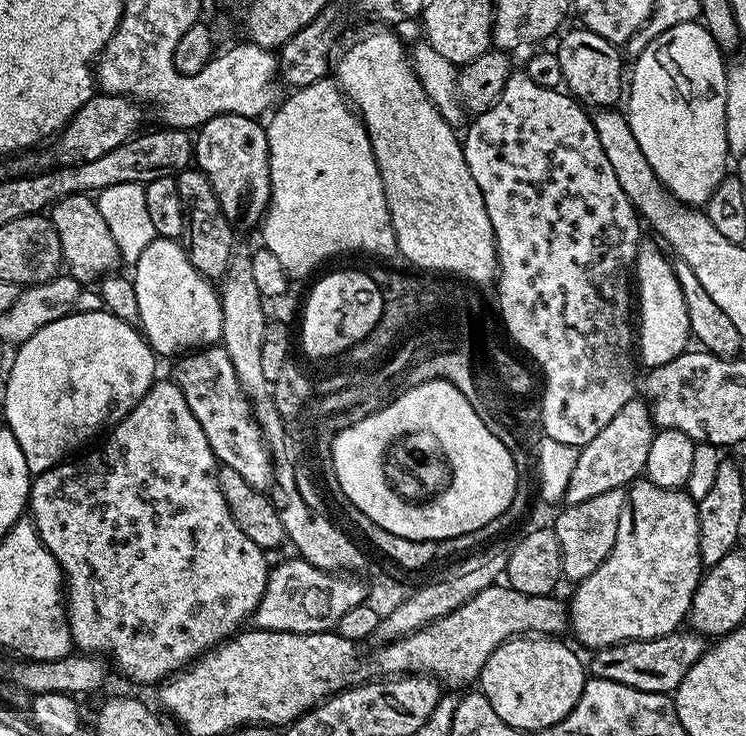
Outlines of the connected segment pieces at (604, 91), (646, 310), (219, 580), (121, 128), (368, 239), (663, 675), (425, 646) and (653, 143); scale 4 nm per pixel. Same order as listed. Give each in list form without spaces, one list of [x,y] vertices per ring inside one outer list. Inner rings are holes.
[[[575,26],[559,37],[560,45],[554,48],[558,62],[562,66],[563,87],[581,105],[599,110],[611,108],[621,103],[626,88],[626,64],[620,61],[621,49],[606,38],[594,34],[589,28]],[[564,36],[564,37],[563,37]]]
[[[641,243],[634,265],[634,296],[638,301],[638,360],[651,370],[681,356],[692,336],[686,299],[675,276],[673,261],[667,260],[654,245]]]
[[[160,378],[153,382],[146,395],[132,407],[130,414],[113,424],[103,440],[104,445],[101,448],[96,448],[93,452],[85,451],[76,458],[81,460],[73,459],[71,462],[55,464],[53,468],[39,473],[33,479],[28,495],[30,519],[36,525],[46,550],[54,554],[60,567],[66,585],[66,611],[73,645],[81,653],[95,654],[109,661],[112,659],[120,667],[121,674],[136,684],[156,686],[199,660],[205,652],[211,652],[213,648],[235,636],[247,625],[244,624],[247,620],[249,623],[266,590],[270,563],[264,557],[267,556],[265,549],[254,546],[253,540],[246,538],[246,534],[242,534],[239,529],[238,522],[234,522],[234,514],[230,514],[230,506],[226,506],[226,498],[220,489],[218,461],[214,450],[206,433],[202,431],[202,426],[198,426],[198,418],[194,418],[190,406],[186,406],[186,396],[182,394],[182,390],[178,390],[175,380]]]
[[[94,94],[75,112],[68,123],[60,129],[55,137],[56,152],[65,156],[68,162],[83,162],[102,158],[102,154],[110,154],[114,146],[122,146],[122,142],[132,139],[141,131],[140,123],[144,120],[145,109],[137,101],[127,96],[110,96]]]
[[[325,78],[305,88],[296,88],[293,93],[288,101],[285,99],[271,113],[272,121],[266,124],[272,199],[262,221],[263,247],[268,248],[278,262],[282,262],[292,278],[310,275],[336,251],[352,252],[361,248],[376,256],[393,255],[396,252],[396,235],[363,120],[349,107],[344,93],[331,79]]]
[[[677,630],[669,636],[659,636],[653,640],[627,640],[609,648],[593,651],[590,672],[597,680],[618,682],[634,690],[672,694],[682,682],[682,678],[686,678],[690,666],[694,666],[694,662],[702,658],[704,651],[706,651],[706,640],[701,633]]]
[[[497,582],[495,584],[490,585],[488,589],[482,590],[481,593],[474,594],[472,598],[465,602],[464,605],[458,606],[456,610],[452,613],[446,614],[444,617],[437,618],[436,621],[431,624],[427,624],[424,627],[418,629],[416,632],[410,633],[408,636],[398,637],[396,640],[390,640],[387,643],[381,643],[379,647],[376,649],[377,652],[372,656],[372,664],[377,668],[377,673],[380,674],[427,674],[433,678],[435,678],[441,685],[447,686],[449,684],[449,689],[458,690],[454,688],[460,688],[463,684],[468,684],[471,682],[479,681],[480,671],[482,670],[482,666],[486,666],[486,658],[490,658],[490,654],[494,654],[494,650],[498,650],[498,646],[502,646],[506,643],[507,640],[515,640],[519,637],[526,636],[529,634],[535,634],[537,636],[551,636],[553,638],[559,637],[560,632],[567,633],[570,628],[570,612],[566,607],[565,601],[564,604],[560,600],[556,600],[557,597],[555,595],[550,596],[527,596],[526,594],[522,594],[518,590],[514,590],[513,588],[505,586],[503,583]]]
[[[693,22],[683,24],[682,26],[670,26],[670,30],[666,30],[666,34],[658,34],[658,38],[654,38],[654,42],[650,42],[646,46],[646,50],[642,50],[642,54],[635,57],[633,64],[636,65],[633,68],[631,65],[630,83],[626,88],[626,104],[628,100],[626,115],[630,122],[630,130],[634,130],[634,138],[638,138],[638,146],[642,146],[642,154],[646,154],[646,162],[650,162],[650,166],[654,166],[654,174],[658,174],[658,178],[667,186],[669,192],[676,199],[682,201],[683,204],[689,206],[707,205],[710,194],[714,194],[714,190],[722,183],[726,173],[729,171],[728,160],[730,161],[730,153],[728,151],[728,143],[726,142],[728,70],[725,53],[714,42],[714,38],[709,34],[708,29],[704,27],[703,23]]]

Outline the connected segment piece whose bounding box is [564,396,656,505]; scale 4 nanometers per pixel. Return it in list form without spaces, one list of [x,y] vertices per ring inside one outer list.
[[[638,396],[626,402],[610,420],[609,425],[579,449],[578,460],[564,497],[565,503],[577,504],[594,498],[595,495],[604,494],[606,490],[631,485],[644,472],[650,442],[655,433],[651,405]]]

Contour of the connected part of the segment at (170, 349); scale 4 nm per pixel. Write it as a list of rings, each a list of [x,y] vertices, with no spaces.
[[[154,239],[134,263],[139,327],[157,357],[179,357],[221,343],[222,306],[217,289],[190,262],[183,243]]]

